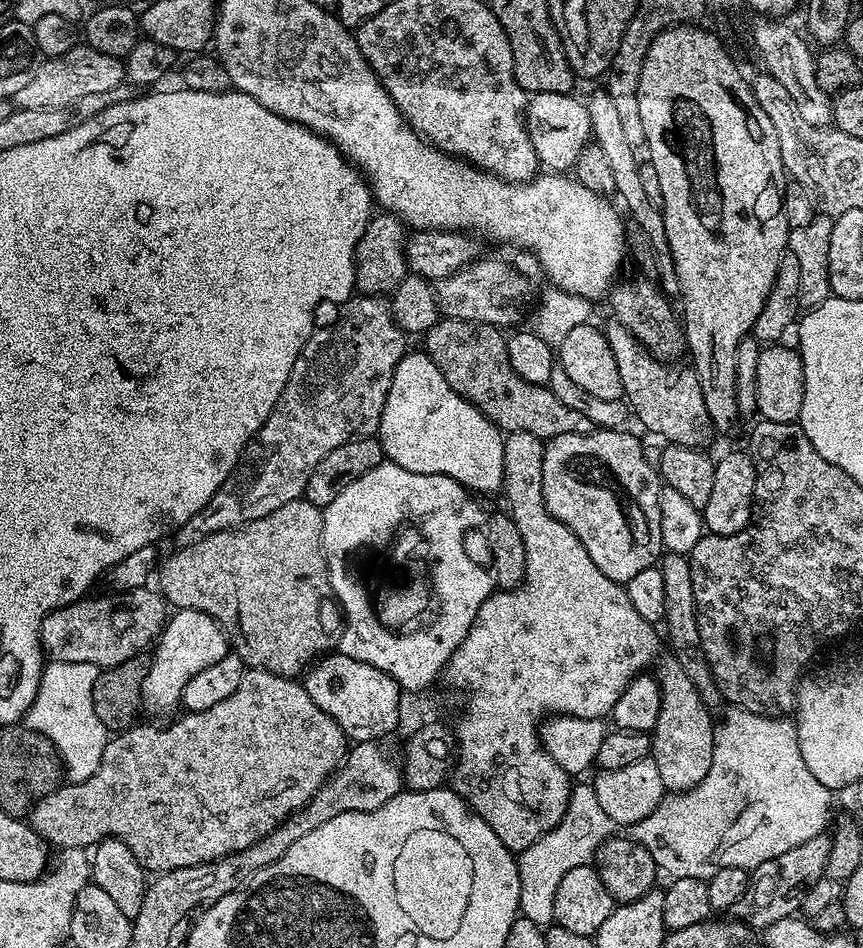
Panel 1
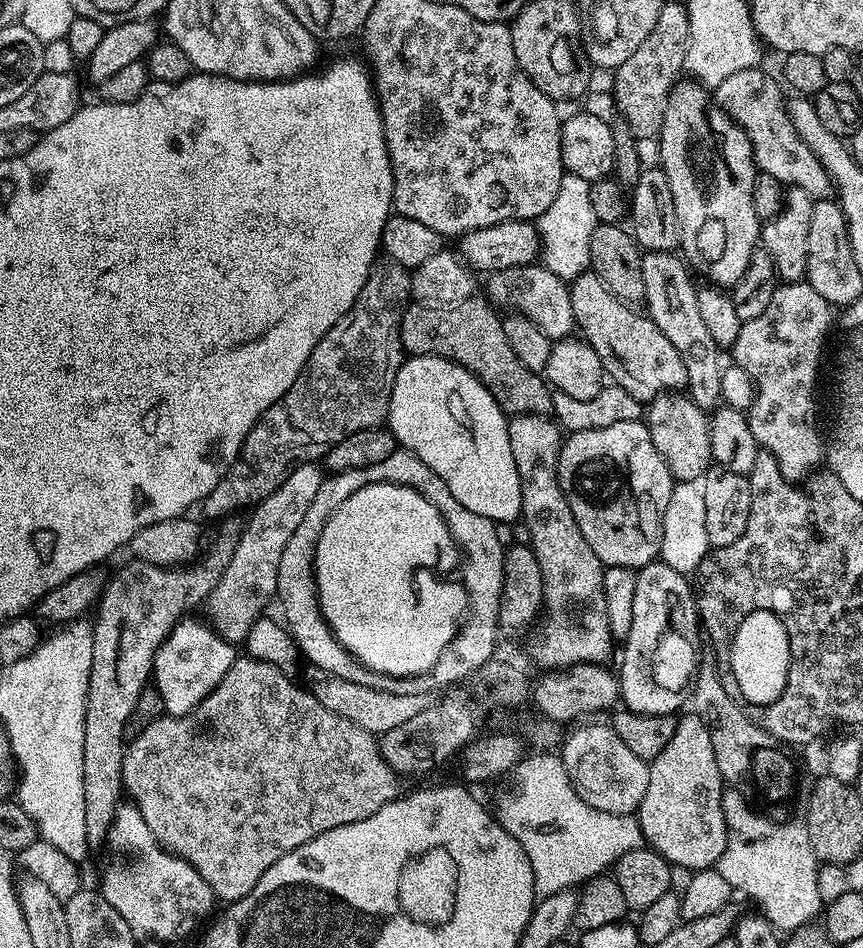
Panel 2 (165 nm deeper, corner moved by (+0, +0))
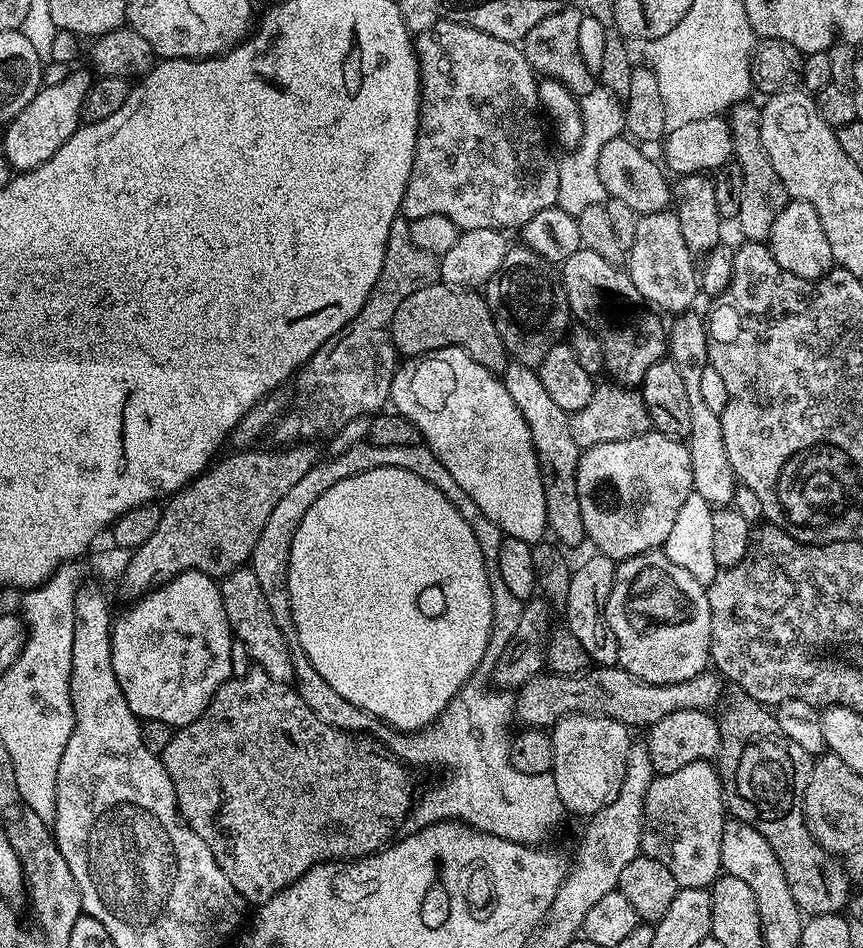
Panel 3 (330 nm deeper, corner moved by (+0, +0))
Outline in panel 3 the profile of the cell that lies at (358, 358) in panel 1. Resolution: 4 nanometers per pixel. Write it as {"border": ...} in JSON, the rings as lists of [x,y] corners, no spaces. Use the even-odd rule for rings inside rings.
{"border":[[[397,218],[390,226],[390,238],[382,262],[382,274],[378,274],[378,282],[374,282],[374,290],[370,290],[362,310],[358,310],[356,317],[346,322],[346,326],[342,326],[338,334],[331,336],[308,359],[307,364],[295,377],[296,409],[293,410],[288,424],[292,427],[296,438],[304,442],[315,441],[317,439],[315,436],[330,438],[335,432],[342,430],[346,422],[359,416],[372,416],[379,413],[389,403],[392,394],[392,379],[398,367],[398,353],[392,341],[394,310],[398,310],[400,303],[410,294],[414,294],[414,290],[422,290],[439,280],[440,262],[437,256],[419,248],[412,239],[411,223],[403,218]]]}

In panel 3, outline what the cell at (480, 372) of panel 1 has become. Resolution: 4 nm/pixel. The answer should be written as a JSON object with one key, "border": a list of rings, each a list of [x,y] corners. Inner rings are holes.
{"border":[[[437,282],[422,290],[414,290],[394,310],[392,341],[401,357],[422,356],[439,348],[461,348],[482,366],[500,374],[508,367],[510,357],[504,349],[498,326],[488,309],[488,302],[479,291],[451,288]]]}

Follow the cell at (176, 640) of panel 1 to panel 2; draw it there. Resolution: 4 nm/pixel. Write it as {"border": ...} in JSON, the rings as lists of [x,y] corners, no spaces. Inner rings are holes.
{"border":[[[319,463],[303,464],[294,469],[266,499],[251,509],[252,517],[240,529],[238,546],[234,546],[234,558],[230,558],[230,566],[222,574],[218,586],[209,594],[206,601],[207,619],[216,633],[229,645],[243,645],[248,639],[250,626],[265,615],[268,603],[277,595],[278,568],[282,559],[282,550],[286,542],[293,537],[294,530],[302,526],[302,518],[306,518],[306,510],[314,502],[326,472]]]}

